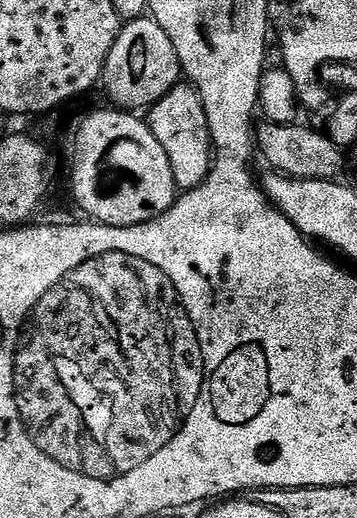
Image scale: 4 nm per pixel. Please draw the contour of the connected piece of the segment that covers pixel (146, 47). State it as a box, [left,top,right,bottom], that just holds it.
[102,17,181,109]

